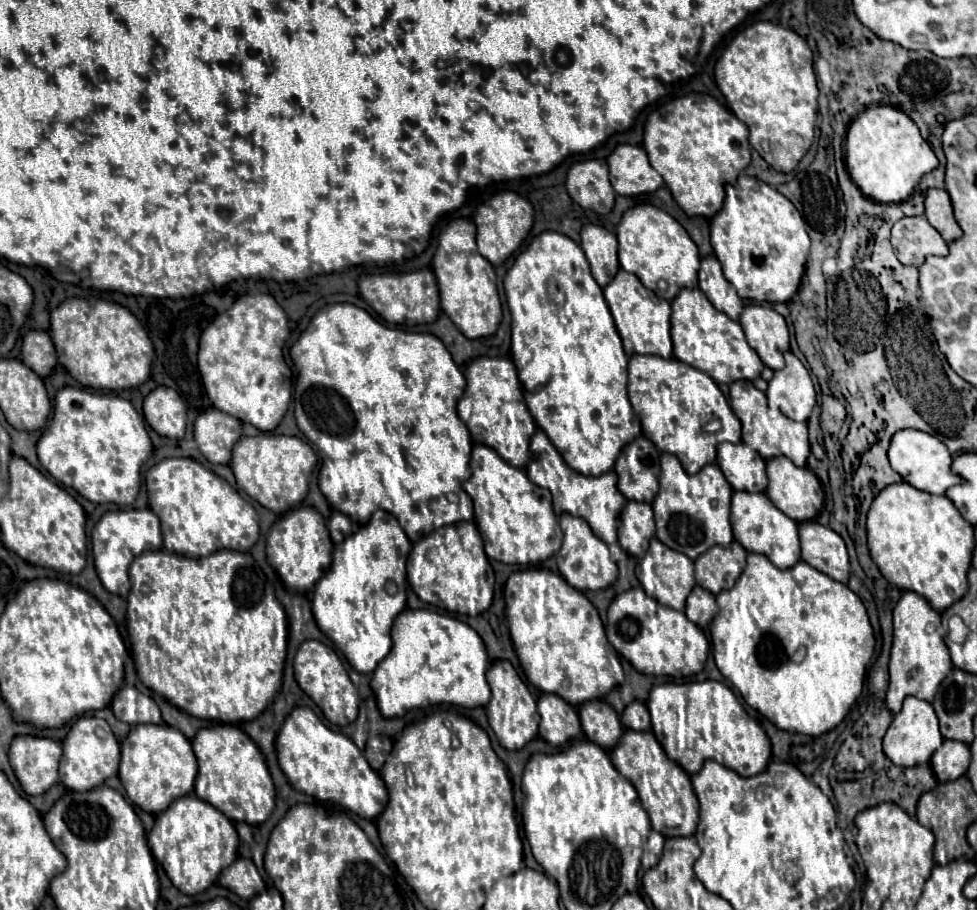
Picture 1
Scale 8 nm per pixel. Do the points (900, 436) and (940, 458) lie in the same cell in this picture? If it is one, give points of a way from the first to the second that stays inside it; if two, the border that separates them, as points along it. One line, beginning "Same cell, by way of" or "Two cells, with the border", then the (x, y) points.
Same cell, by way of (928, 460)

